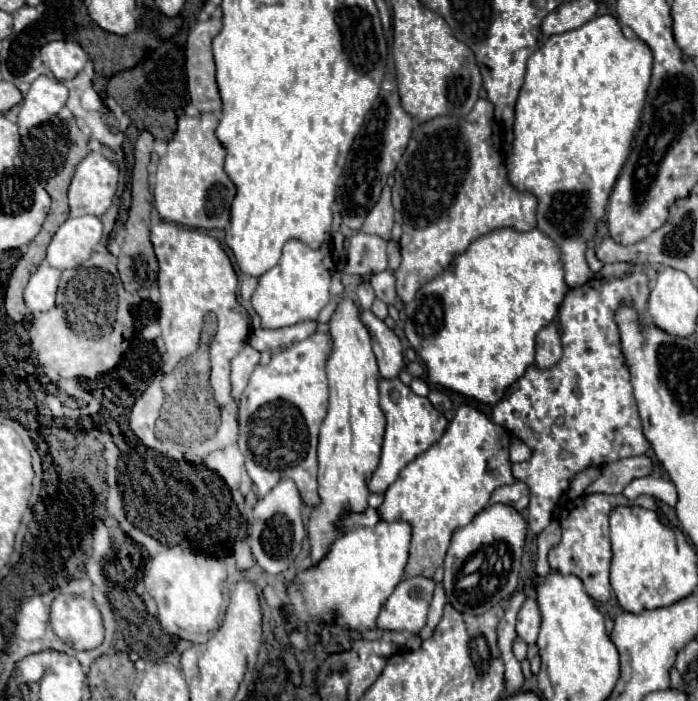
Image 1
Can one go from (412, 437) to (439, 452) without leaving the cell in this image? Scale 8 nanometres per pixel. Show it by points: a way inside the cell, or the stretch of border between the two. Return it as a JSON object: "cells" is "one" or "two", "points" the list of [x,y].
{"cells":"two","points":[[383,495],[388,490],[388,487],[396,481],[400,471],[408,463],[411,463],[418,455],[427,451],[444,436],[450,419]]}

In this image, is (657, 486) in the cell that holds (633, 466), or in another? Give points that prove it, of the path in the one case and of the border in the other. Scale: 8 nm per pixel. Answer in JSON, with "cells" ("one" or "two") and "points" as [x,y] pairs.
{"cells":"two","points":[[622,493],[622,491],[633,480],[636,480],[640,477],[647,477],[648,475],[652,474]]}

